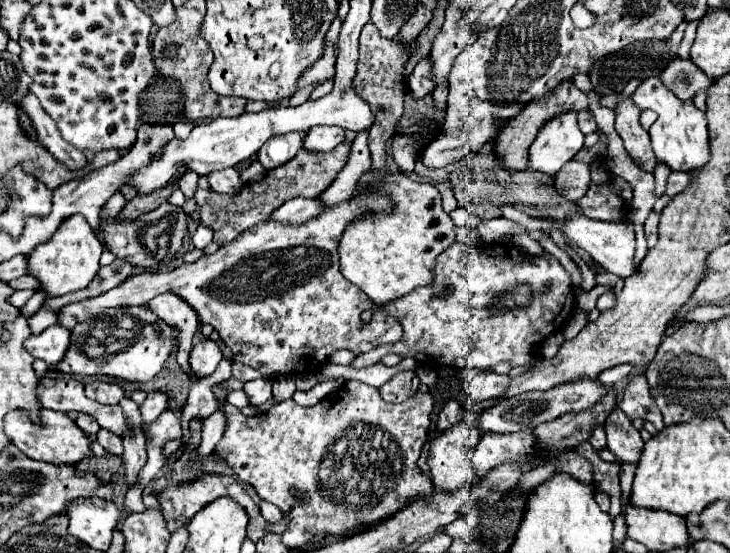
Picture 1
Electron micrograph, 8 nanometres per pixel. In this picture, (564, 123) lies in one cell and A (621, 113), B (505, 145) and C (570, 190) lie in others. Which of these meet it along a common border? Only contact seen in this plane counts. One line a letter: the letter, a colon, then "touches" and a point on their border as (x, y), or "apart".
A: apart
B: touches (541, 127)
C: touches (562, 167)

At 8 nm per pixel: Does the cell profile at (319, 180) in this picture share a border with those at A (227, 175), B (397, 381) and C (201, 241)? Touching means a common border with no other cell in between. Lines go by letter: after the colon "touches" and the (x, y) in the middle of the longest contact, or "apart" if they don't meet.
A: touches (226, 192)
B: apart
C: touches (210, 229)

